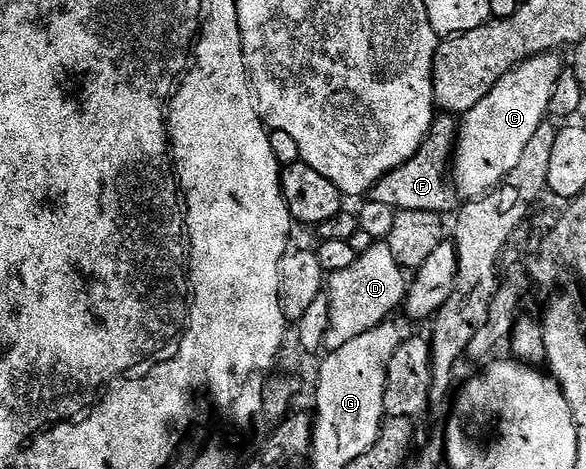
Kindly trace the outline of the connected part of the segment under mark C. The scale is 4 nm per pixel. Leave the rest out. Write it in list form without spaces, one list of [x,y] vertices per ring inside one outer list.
[[[555,51],[538,53],[516,65],[495,84],[485,99],[481,99],[481,103],[477,103],[477,107],[462,114],[453,154],[453,184],[460,198],[484,197],[517,167],[529,139],[533,139],[537,127],[548,120],[550,99],[565,68],[559,56]]]

